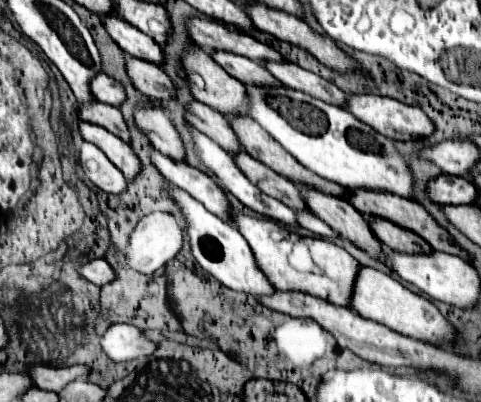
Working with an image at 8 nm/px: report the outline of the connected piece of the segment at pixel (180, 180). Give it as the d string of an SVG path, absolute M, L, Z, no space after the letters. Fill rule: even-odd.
M152 149L150 159L154 167L160 171L160 175L164 175L170 183L194 195L194 199L198 199L206 209L214 211L214 215L218 215L220 219L226 219L226 211L230 211L230 203L224 191L206 173L190 167L184 161L174 161L162 155L158 149Z

